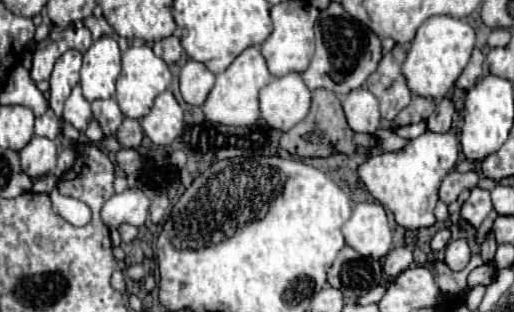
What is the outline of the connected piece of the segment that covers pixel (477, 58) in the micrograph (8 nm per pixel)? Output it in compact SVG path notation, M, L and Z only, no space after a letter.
M474 49L470 63L468 63L468 67L462 71L462 75L460 75L460 79L456 81L456 85L462 87L462 89L472 89L474 83L478 81L478 77L482 75L482 63L484 63L482 51L480 51L480 49Z

